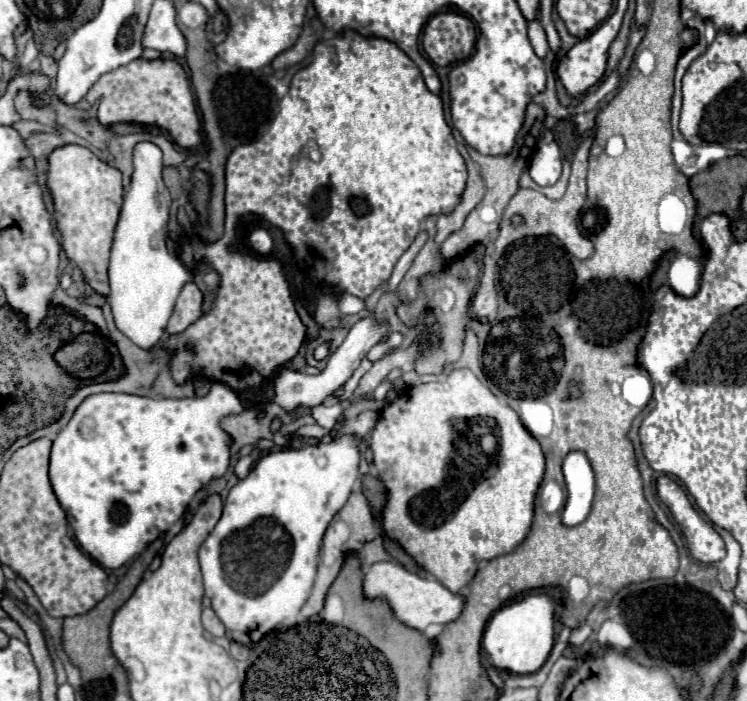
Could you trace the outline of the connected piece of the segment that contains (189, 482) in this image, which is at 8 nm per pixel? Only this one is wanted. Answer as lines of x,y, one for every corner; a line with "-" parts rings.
220,381
212,383
206,397
194,397
194,399
152,399
152,397
138,397
138,395
126,395
126,393
98,393
98,395
90,395
88,399
84,399
82,405
74,411
68,425
52,441
52,451
50,451
50,483
52,483
52,489
56,493
60,507
64,509
64,513
68,517
70,527
76,531
74,535
76,535
80,547
106,569
118,569
128,559
134,559
136,555
140,555
148,543
152,543
158,535
168,531
168,527
182,517
184,509
188,507
188,503
192,501
194,493
200,487
204,487
212,479
222,477
226,473
226,469
230,465
230,443
232,441
222,431
220,417
230,415
230,413
232,415
240,413
242,409
244,407
242,407
236,391

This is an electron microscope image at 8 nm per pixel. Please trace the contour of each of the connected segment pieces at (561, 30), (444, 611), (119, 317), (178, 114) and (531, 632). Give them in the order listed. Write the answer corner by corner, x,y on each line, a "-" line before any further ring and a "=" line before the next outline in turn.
554,9
552,13
552,17
555,22
556,29
560,35
561,43
562,43
560,50
557,52
557,57
560,58
564,54
566,54
579,41
579,39
574,36
571,36
568,33
564,22
559,17
559,15
556,14
558,13
=
384,561
374,563
370,571
364,575
364,593
370,599
384,597
392,605
392,611
400,621
406,625
412,625
414,629
424,631
432,623
450,623
460,617
464,607
464,595
462,593
450,593
440,581
432,581
432,577
422,577
418,573
412,573
404,569
398,561
=
138,143
134,149
134,173
120,209
108,267
108,303
116,327
142,349
152,349
160,343
178,293
192,281
190,269
166,247
170,195
162,181
162,169
162,151
152,143
=
136,59
102,75
94,83
94,91
98,91
98,119
108,127
114,123
158,125
160,129
166,129
182,149
192,149
202,139
202,121
186,71
174,59
=
528,593
500,607
490,617
484,631
484,659
498,671
510,671
518,675
538,671
554,645
554,611
558,605
545,594

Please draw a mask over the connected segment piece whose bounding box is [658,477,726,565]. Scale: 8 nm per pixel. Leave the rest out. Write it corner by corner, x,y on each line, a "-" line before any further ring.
670,477
658,479
658,495
668,505
672,517
680,523
688,551
696,561
712,565
726,555
724,541
716,529
692,507
686,493

